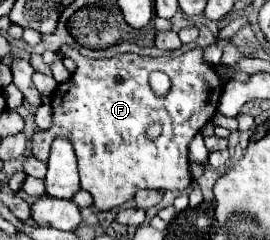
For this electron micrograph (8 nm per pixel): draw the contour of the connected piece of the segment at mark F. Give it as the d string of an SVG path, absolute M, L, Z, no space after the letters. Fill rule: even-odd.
M63 46L63 48L61 48L61 54L63 54L63 56L69 56L69 58L77 64L77 70L75 70L73 78L69 78L67 82L63 82L63 84L59 84L59 86L55 88L55 92L53 92L53 96L51 96L53 126L51 126L51 130L37 130L37 132L35 132L35 136L31 138L31 142L33 142L33 156L45 162L45 160L47 160L47 150L49 150L53 138L67 138L67 140L73 144L75 154L77 154L79 176L81 176L81 188L87 190L87 192L93 196L93 204L95 204L97 210L111 210L111 208L115 208L115 206L119 206L119 204L131 200L131 198L135 196L135 192L141 190L141 188L159 190L159 192L167 192L167 190L179 190L179 192L183 192L183 190L187 190L189 184L191 184L191 180L193 180L193 178L191 178L191 172L189 172L187 146L189 146L189 142L195 138L195 134L201 132L201 128L203 128L207 122L211 122L211 118L215 116L217 106L219 106L219 96L221 96L221 92L223 92L223 80L219 78L215 66L211 66L211 64L205 62L205 58L203 58L203 48L193 48L193 50L189 50L189 52L181 54L181 56L175 56L175 58L167 58L167 56L151 58L151 56L139 56L139 54L129 54L129 52L117 54L117 56L113 56L113 58L87 58L87 56L79 54L77 50L73 50L73 48L69 48L69 46ZM155 70L165 72L165 74L171 78L171 88L169 88L169 92L167 92L165 96L157 96L157 94L151 90L149 76L151 76L151 72L155 72ZM151 124L159 124L159 126L161 126L161 134L159 134L157 138L149 138L149 136L147 136L147 128L149 128Z

